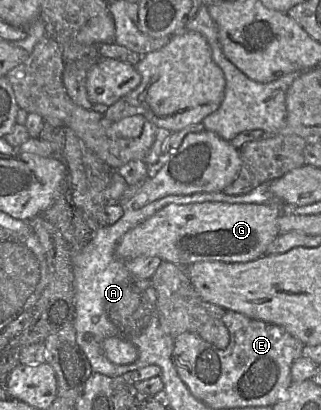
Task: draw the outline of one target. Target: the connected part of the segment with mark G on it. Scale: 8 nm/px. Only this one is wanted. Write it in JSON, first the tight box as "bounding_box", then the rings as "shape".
{"bounding_box":[115,202,290,266],"shape":[[[280,202],[169,204],[126,232],[116,246],[115,255],[123,261],[137,257],[159,257],[162,261],[180,266],[202,261],[253,261],[265,255],[268,246],[280,234],[277,219],[282,212],[288,213],[290,209]]]}

